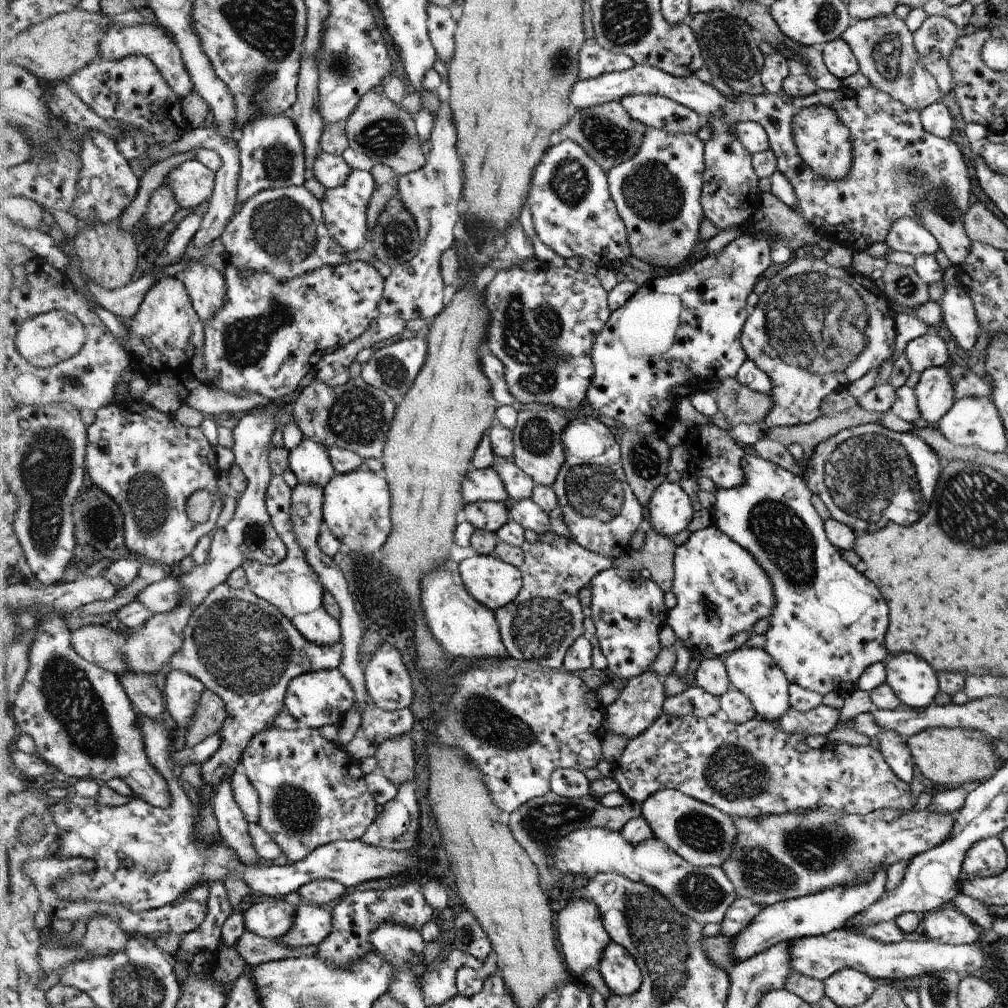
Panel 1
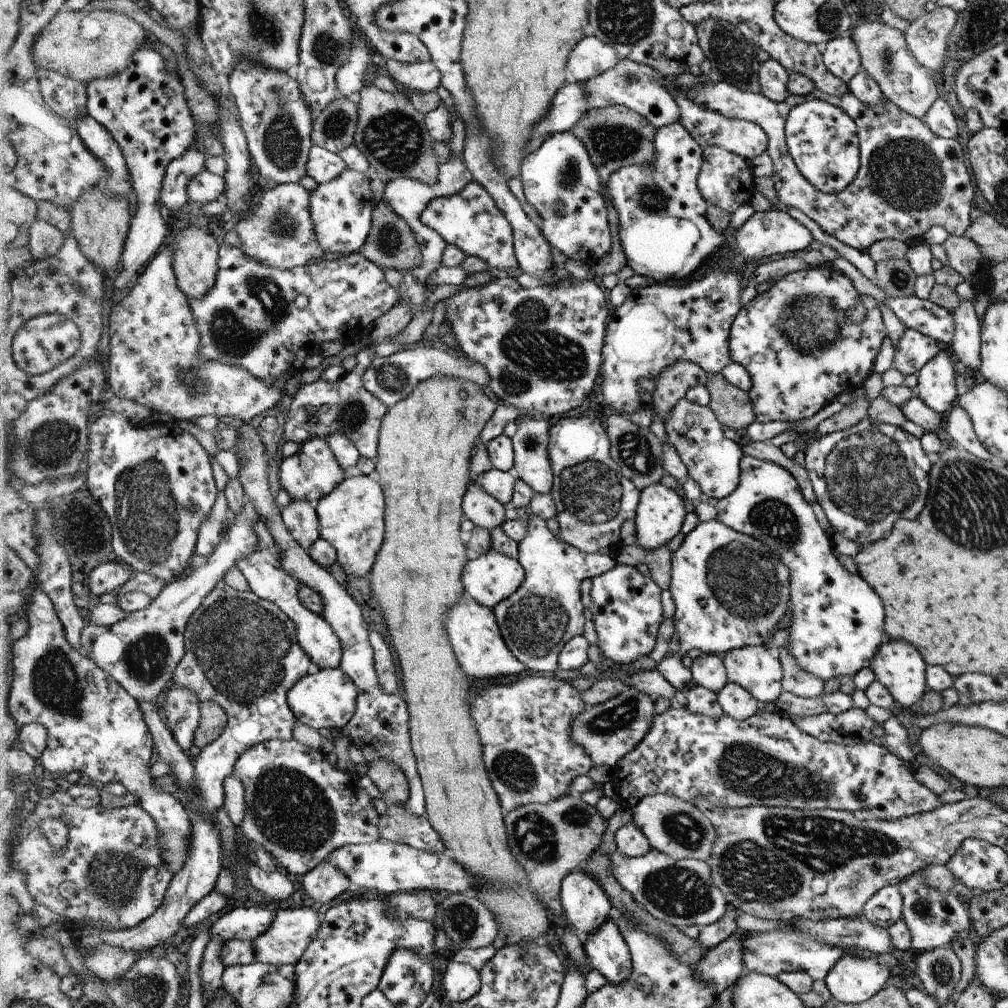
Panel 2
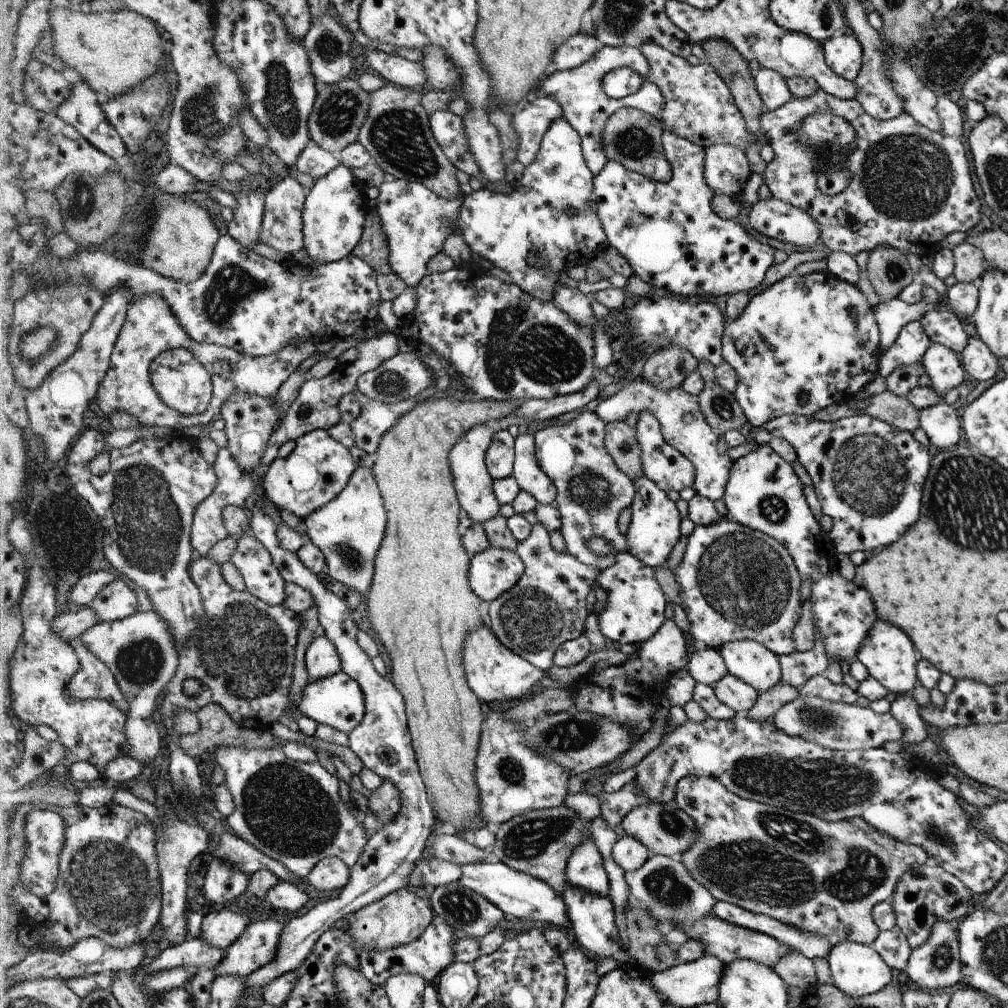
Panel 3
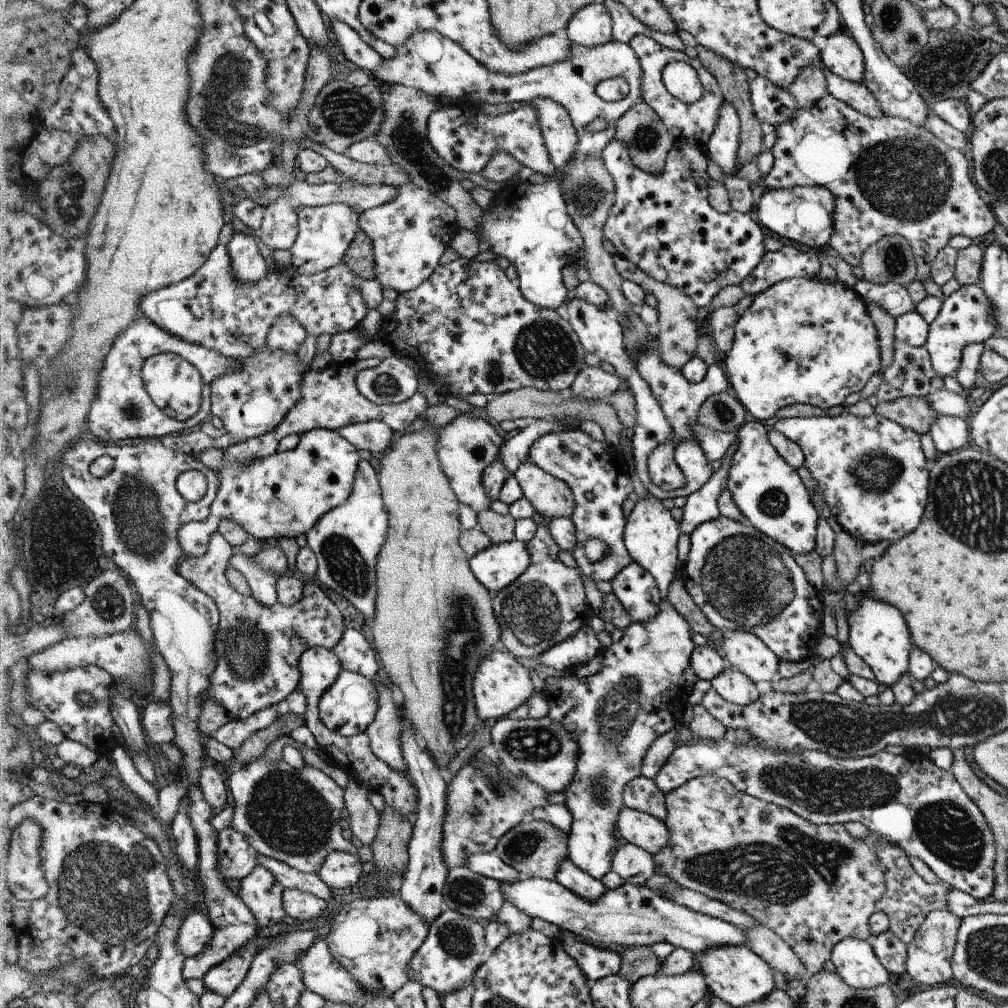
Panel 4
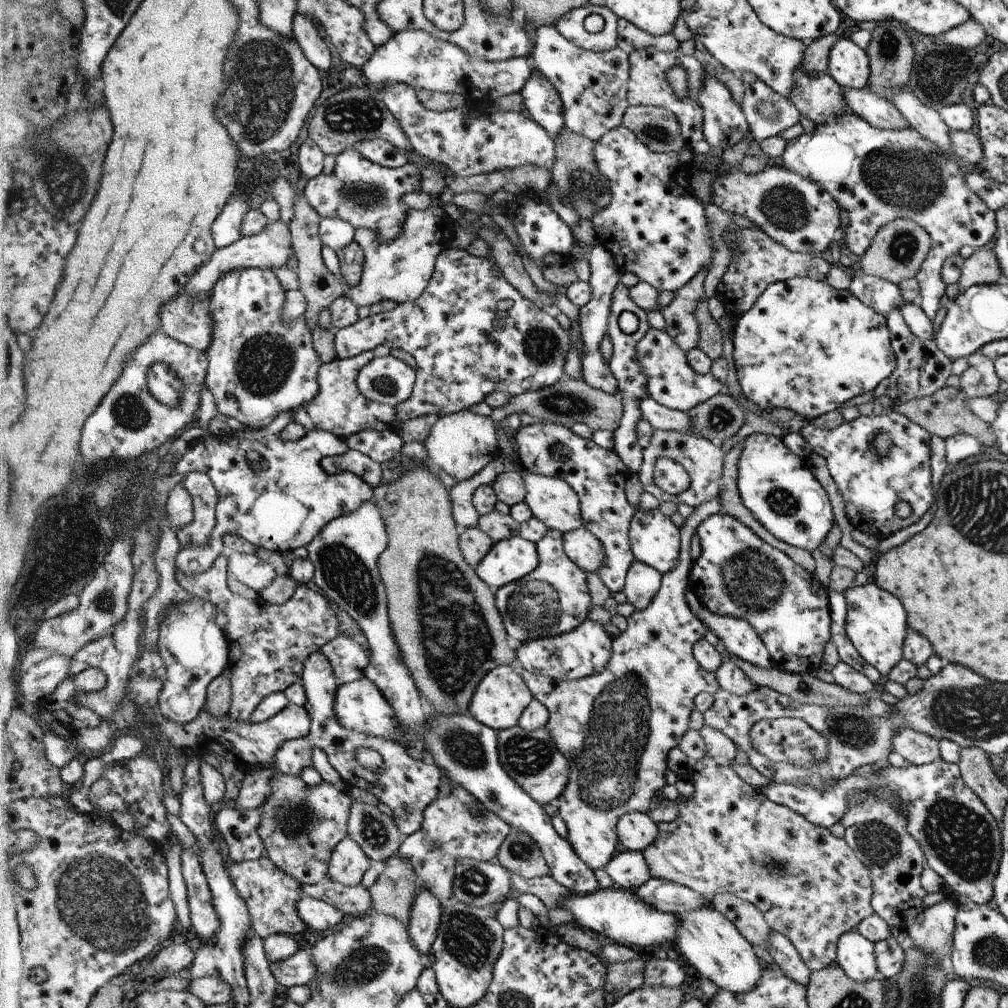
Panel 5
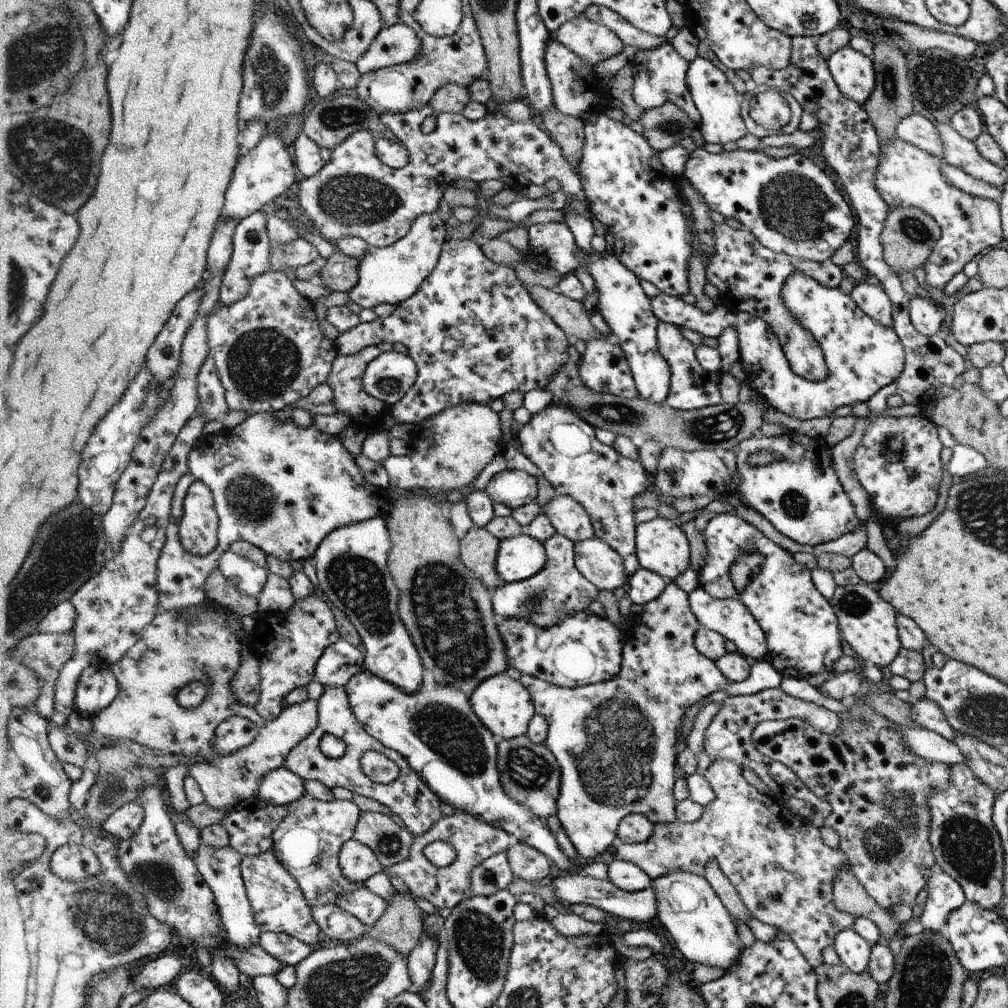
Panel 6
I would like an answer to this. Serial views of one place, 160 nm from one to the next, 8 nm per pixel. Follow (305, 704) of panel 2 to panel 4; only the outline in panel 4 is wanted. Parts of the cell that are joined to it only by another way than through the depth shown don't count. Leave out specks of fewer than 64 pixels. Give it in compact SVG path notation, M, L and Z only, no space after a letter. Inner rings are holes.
M342 671L319 702L319 715L327 727L339 735L351 737L365 732L374 722L379 710L379 692L373 680L364 675Z

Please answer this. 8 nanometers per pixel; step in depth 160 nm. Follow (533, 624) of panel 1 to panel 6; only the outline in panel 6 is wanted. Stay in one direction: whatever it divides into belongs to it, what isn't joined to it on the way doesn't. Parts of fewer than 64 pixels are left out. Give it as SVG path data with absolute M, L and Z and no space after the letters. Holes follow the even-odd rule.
M554 534L543 542L547 551L547 564L527 581L505 583L492 591L495 614L498 618L531 618L537 625L547 627L563 619L572 611L587 610L590 598L596 600L599 590L575 565L575 543L571 539Z

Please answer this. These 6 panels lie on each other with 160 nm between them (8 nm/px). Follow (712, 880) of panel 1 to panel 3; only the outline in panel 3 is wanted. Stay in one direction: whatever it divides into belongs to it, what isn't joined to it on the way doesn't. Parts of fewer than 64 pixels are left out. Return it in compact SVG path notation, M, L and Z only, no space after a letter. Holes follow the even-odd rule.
M651 856L638 870L625 872L624 879L630 894L646 906L646 910L656 921L668 921L672 925L674 922L692 924L706 916L713 916L712 907L716 904L716 898L692 878L692 874L679 857Z

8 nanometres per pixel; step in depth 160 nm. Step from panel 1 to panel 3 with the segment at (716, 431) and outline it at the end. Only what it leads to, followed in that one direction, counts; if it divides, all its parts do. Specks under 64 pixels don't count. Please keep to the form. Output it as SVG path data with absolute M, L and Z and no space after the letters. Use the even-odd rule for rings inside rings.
M640 377L630 380L614 396L604 400L596 408L596 414L600 420L604 420L608 424L618 422L618 420L624 421L626 416L630 416L632 412L640 413L646 410L652 412L654 418L658 420L664 441L692 462L695 470L695 482L692 484L692 488L696 493L712 501L724 496L734 460L728 456L727 451L723 454L718 453L718 437L702 414L698 396L686 394L681 387L674 388L670 392L658 390L650 382L646 382L644 378Z

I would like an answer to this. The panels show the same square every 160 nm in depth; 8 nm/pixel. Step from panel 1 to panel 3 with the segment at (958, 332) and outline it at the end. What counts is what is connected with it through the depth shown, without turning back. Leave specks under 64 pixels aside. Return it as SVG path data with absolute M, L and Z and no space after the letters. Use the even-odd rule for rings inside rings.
M968 336L966 348L962 350L963 364L973 383L992 380L1001 365L996 356L988 350L988 346L978 336Z

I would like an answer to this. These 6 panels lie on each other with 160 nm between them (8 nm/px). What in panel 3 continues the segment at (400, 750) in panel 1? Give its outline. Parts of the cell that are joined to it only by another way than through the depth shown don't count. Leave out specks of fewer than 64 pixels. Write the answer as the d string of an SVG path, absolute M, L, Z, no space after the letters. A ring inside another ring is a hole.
M382 780L382 784L372 792L368 799L369 810L382 822L388 824L396 820L400 810L400 792L392 780Z

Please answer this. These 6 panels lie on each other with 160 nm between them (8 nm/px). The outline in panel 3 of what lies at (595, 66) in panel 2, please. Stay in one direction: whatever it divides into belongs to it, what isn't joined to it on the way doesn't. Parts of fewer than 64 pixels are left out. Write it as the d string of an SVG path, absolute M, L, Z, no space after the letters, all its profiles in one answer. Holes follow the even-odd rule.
M581 32L569 38L562 46L556 48L552 70L562 72L578 68L592 60L598 50L602 50L602 44L594 37L584 35Z

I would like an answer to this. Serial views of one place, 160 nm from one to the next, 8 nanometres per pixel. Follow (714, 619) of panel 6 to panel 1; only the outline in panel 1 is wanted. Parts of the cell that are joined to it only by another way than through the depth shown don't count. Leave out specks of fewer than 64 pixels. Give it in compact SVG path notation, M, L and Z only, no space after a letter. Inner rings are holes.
M740 647L731 652L724 664L732 688L741 690L750 699L758 716L773 723L786 716L791 707L788 696L790 680L768 651L758 647Z

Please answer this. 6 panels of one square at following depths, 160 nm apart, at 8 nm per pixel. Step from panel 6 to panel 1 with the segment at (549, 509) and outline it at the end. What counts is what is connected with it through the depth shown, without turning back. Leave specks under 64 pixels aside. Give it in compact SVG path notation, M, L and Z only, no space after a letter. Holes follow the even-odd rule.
M534 404L534 406L518 407L517 423L513 430L515 456L513 461L536 485L550 487L555 484L559 470L562 468L566 455L562 443L563 430L570 422L560 416L552 406Z

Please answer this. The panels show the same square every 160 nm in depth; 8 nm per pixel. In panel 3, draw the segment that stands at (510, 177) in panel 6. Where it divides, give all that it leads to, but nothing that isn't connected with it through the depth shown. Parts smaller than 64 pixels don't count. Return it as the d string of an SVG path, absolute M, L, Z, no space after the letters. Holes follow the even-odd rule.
M541 94L527 100L521 107L512 111L512 116L512 126L519 139L517 159L524 167L536 161L536 154L538 154L538 150L542 145L542 139L550 126L552 126L558 118L565 118L564 112L562 112L562 106L560 106L556 100L552 100L550 96L543 96ZM449 110L436 111L430 115L430 125L435 139L444 149L444 154L447 154L447 157L451 159L456 168L459 168L462 172L466 172L470 176L478 177L482 174L475 156L469 149L469 138L465 135L464 118Z

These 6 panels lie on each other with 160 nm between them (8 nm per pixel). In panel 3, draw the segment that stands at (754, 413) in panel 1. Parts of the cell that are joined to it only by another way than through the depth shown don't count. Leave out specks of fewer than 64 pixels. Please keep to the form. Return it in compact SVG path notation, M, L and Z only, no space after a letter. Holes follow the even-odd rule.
M699 362L697 372L702 375L706 383L702 393L698 395L698 404L701 404L702 414L710 424L714 433L728 433L732 430L740 430L746 422L746 412L740 407L735 394L725 390L716 381L715 368L708 362Z

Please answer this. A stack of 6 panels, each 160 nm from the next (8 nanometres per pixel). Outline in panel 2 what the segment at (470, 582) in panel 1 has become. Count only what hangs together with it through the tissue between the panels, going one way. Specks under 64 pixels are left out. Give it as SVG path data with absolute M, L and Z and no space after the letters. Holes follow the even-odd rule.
M491 548L468 561L462 581L468 597L492 609L514 594L525 576L526 571L518 558L510 558Z

